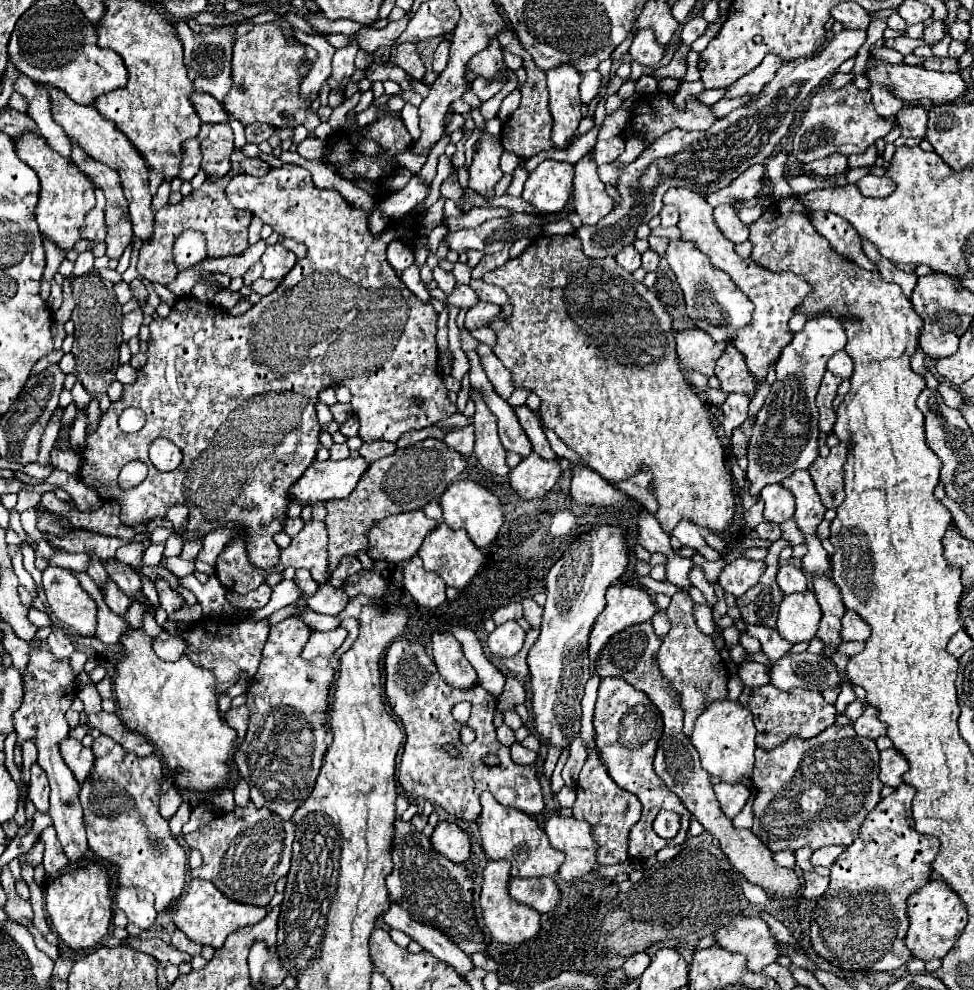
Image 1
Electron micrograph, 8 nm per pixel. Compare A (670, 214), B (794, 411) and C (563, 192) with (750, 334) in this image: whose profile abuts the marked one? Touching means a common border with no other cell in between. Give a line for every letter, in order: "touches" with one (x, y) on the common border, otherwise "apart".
A: touches (675, 208)
B: touches (784, 346)
C: apart

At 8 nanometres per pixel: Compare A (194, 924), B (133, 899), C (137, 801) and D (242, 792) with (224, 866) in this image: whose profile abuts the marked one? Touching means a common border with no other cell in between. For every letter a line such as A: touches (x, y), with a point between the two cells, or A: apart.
A: touches (227, 895)
B: apart
C: touches (184, 845)
D: touches (245, 805)

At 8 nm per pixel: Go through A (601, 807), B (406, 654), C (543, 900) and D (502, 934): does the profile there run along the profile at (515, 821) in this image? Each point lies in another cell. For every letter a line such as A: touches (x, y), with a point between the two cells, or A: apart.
A: apart
B: touches (500, 803)
C: touches (533, 877)
D: touches (504, 859)

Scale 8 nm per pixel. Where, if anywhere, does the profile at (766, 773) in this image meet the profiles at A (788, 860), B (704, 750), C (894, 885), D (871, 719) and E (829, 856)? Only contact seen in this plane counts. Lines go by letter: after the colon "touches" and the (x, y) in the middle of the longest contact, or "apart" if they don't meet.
A: touches (784, 850)
B: touches (753, 763)
C: touches (862, 823)
D: touches (861, 736)
E: touches (829, 845)

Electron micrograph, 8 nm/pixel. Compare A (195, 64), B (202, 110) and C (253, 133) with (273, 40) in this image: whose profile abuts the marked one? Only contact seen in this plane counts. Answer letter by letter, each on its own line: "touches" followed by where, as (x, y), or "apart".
A: touches (230, 71)
B: touches (224, 110)
C: touches (261, 123)

